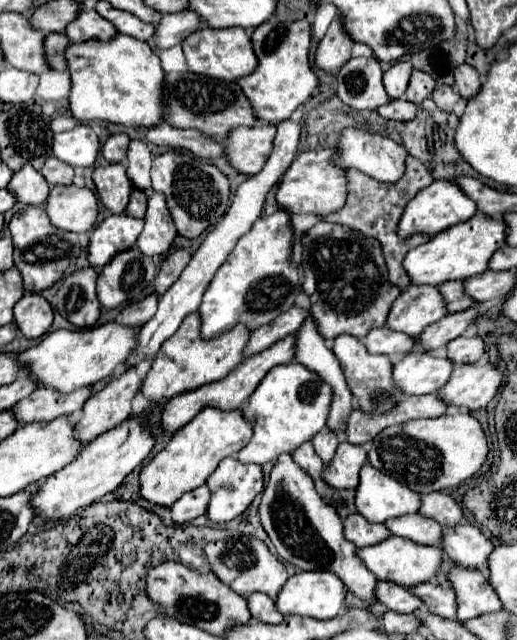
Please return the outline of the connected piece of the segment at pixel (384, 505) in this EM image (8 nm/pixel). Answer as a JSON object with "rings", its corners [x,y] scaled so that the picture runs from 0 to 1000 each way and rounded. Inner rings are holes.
{"rings":[[[716,725],[700,728],[700,734],[696,734],[696,756],[689,763],[689,794],[716,816],[743,819],[754,809],[770,809],[778,803],[809,800],[809,778],[812,778],[812,772],[801,772],[793,763],[785,763],[774,753],[766,753],[762,747],[739,741],[723,728],[716,728]]]}

